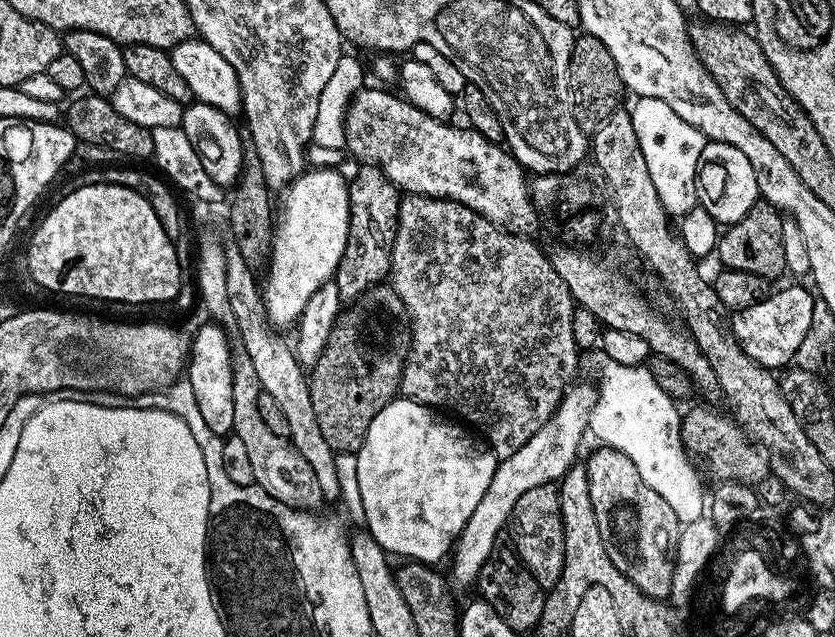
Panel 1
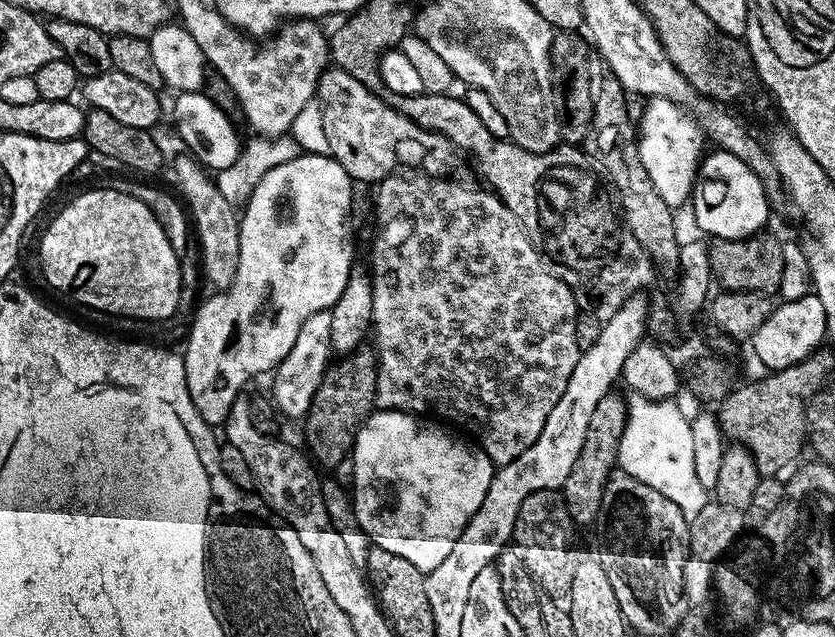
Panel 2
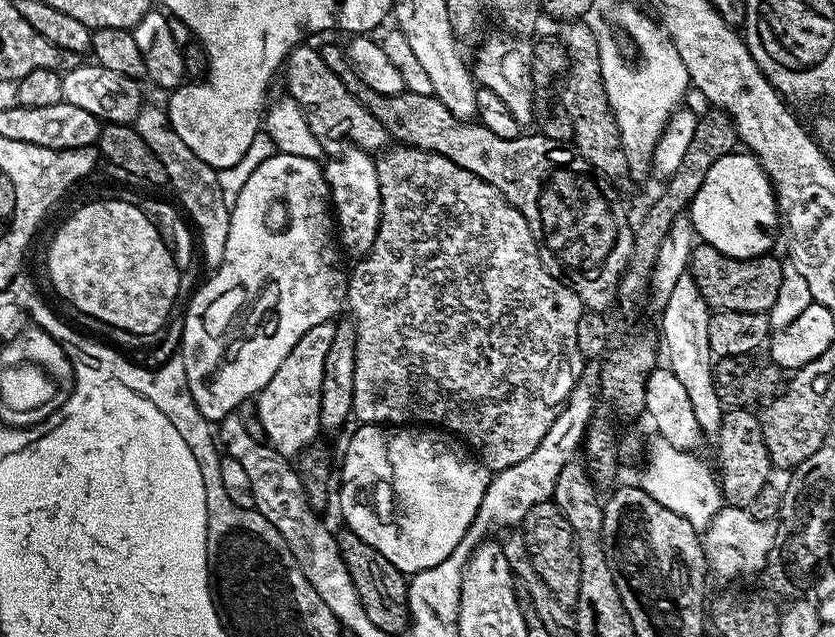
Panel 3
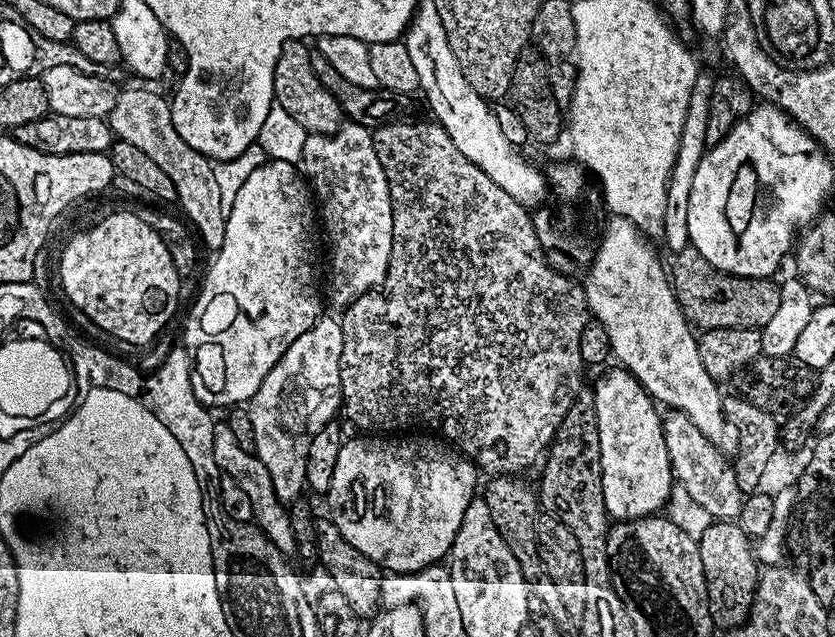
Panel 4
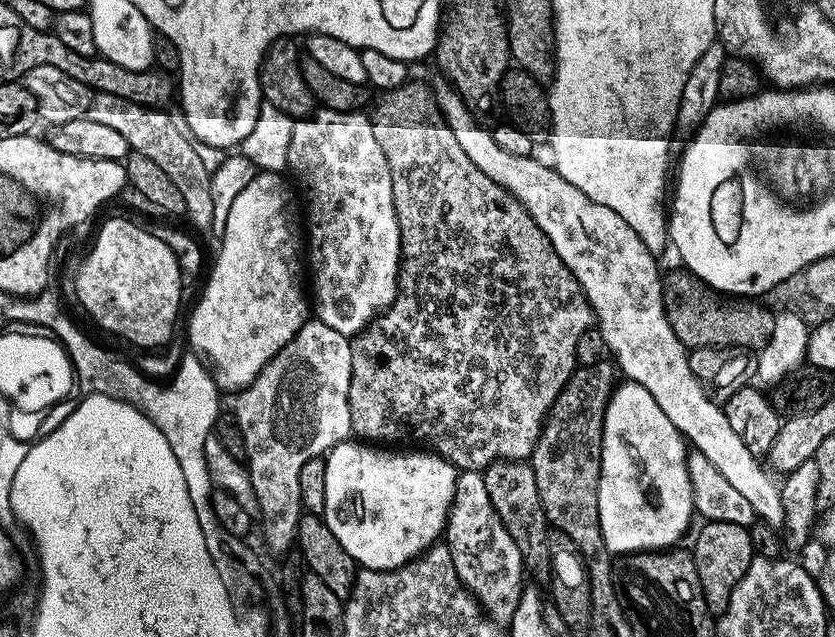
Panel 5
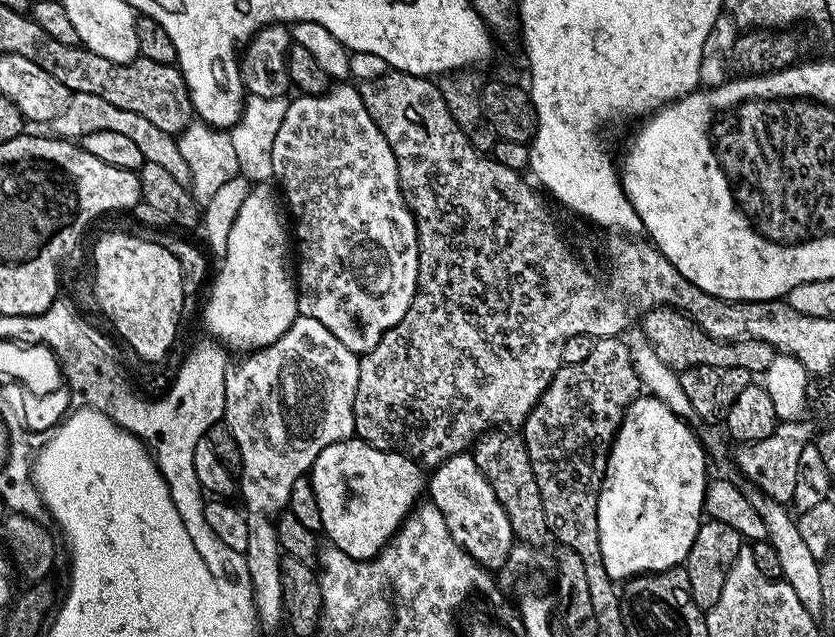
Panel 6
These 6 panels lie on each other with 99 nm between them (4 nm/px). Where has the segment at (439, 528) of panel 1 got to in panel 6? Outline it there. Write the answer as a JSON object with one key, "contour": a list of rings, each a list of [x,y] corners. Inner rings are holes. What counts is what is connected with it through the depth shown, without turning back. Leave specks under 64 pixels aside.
{"contour":[[[359,438],[326,446],[326,450],[316,455],[310,469],[312,489],[318,502],[318,510],[322,514],[323,535],[329,536],[331,543],[348,560],[370,560],[380,555],[421,499],[420,492],[422,496],[425,491],[426,476],[420,473],[420,468],[421,465],[411,456],[403,456],[401,452],[378,450]]]}

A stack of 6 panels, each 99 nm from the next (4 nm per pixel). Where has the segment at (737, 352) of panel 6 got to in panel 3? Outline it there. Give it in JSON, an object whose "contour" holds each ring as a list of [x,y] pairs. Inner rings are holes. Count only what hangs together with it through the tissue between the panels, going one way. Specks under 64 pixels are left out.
{"contour":[[[700,242],[692,249],[688,272],[702,292],[702,298],[708,303],[709,309],[769,313],[777,301],[778,286],[781,286],[783,276],[782,263],[774,257],[775,255],[765,254],[749,260],[739,260],[714,250],[714,246]]]}

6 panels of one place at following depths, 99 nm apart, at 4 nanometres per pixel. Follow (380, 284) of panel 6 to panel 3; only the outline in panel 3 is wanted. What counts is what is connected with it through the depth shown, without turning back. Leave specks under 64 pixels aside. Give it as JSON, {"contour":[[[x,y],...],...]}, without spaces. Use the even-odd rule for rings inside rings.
{"contour":[[[355,147],[341,154],[337,160],[323,165],[324,180],[328,184],[330,208],[334,213],[334,224],[338,229],[338,244],[345,253],[353,252],[353,257],[367,255],[374,246],[380,225],[380,191],[378,190],[378,170],[375,159],[369,153]]]}

